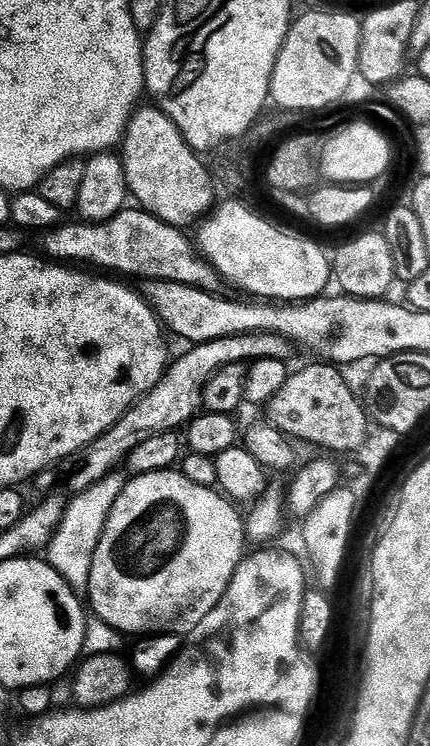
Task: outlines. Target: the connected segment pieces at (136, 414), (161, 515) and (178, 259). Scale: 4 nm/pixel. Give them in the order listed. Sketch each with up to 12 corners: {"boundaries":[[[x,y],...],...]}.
{"boundaries":[[[274,332],[192,344],[93,444],[63,461],[69,497],[102,482],[146,438],[197,415],[227,364],[287,361]],[[179,470],[132,476],[86,600],[121,634],[190,634],[246,524]],[[139,206],[61,223],[56,262],[215,293],[222,277],[181,229]]]}

